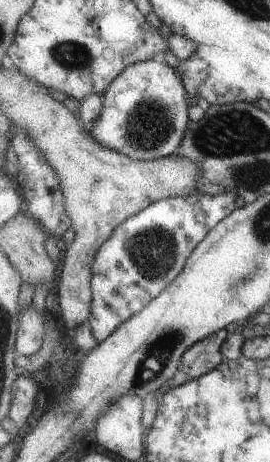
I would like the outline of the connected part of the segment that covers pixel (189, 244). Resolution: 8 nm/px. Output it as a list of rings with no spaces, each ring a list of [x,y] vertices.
[[[229,190],[222,195],[199,194],[164,199],[129,217],[115,229],[113,237],[105,243],[93,263],[95,277],[91,327],[99,343],[108,340],[123,323],[140,314],[185,271],[189,258],[203,240],[239,207],[237,196],[238,193]]]

